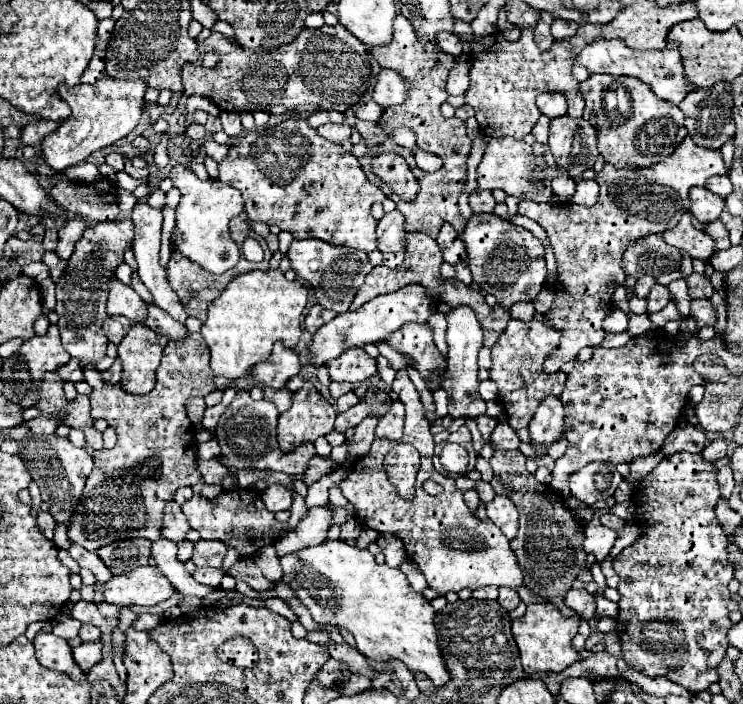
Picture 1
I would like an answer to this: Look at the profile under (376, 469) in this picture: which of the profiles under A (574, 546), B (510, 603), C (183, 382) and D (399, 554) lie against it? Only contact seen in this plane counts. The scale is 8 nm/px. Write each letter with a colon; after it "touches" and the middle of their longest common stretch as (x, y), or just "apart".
A: touches (517, 561)
B: touches (508, 587)
C: apart
D: touches (400, 541)

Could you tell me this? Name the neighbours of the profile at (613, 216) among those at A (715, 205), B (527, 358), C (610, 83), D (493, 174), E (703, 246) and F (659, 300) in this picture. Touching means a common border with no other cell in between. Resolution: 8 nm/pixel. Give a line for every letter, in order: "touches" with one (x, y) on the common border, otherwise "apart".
A: touches (689, 197)
B: touches (551, 349)
C: touches (647, 166)
D: touches (533, 201)
E: touches (676, 224)
F: apart

